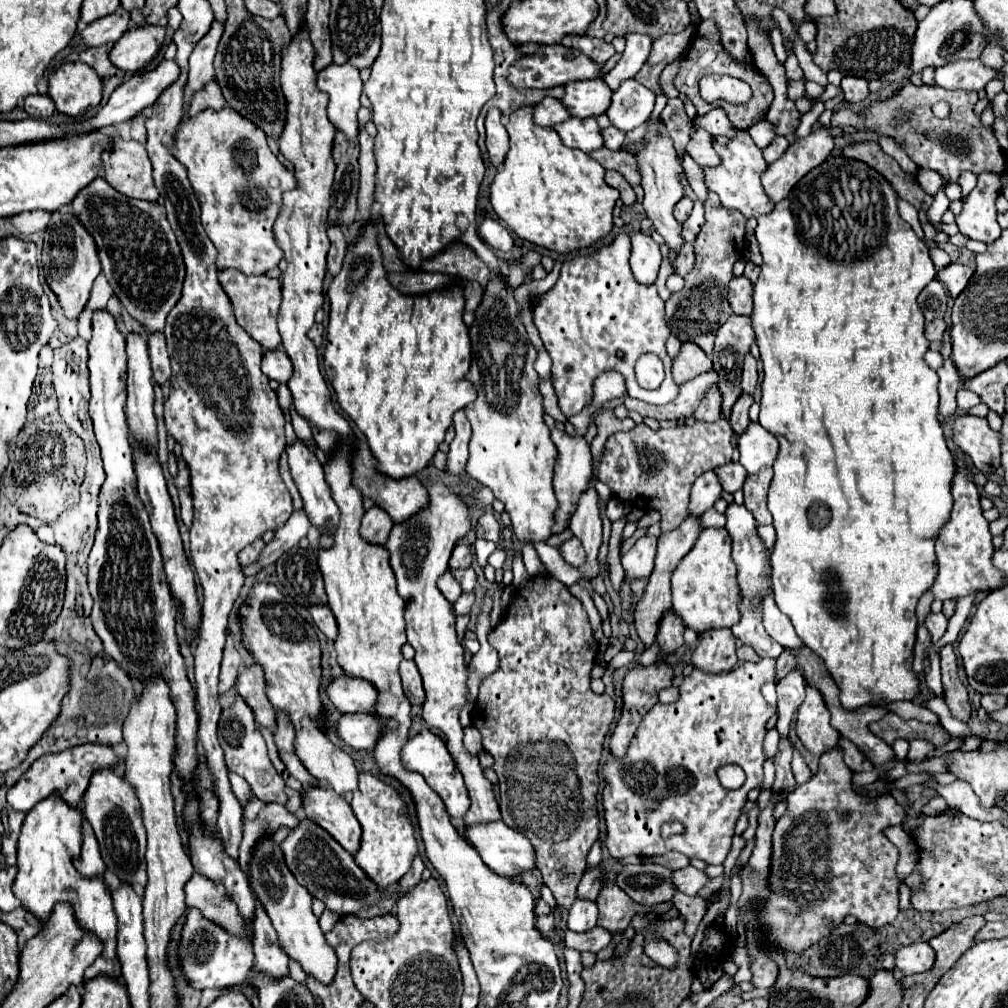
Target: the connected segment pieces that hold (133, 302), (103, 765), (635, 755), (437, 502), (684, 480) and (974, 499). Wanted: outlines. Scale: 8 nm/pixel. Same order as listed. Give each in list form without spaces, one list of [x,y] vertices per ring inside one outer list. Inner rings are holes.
[[[103,177],[91,181],[71,201],[71,211],[91,231],[103,275],[119,297],[123,309],[141,323],[143,333],[163,331],[165,317],[181,297],[185,265],[177,237],[165,217],[165,207],[153,201],[119,195]]]
[[[87,743],[87,745],[77,745],[71,749],[65,749],[61,753],[55,755],[43,755],[41,759],[37,759],[17,781],[15,787],[11,787],[11,791],[7,793],[7,801],[11,803],[11,807],[15,807],[17,811],[31,811],[41,799],[49,797],[53,791],[67,801],[67,805],[77,807],[87,785],[89,779],[95,771],[99,769],[115,769],[119,773],[123,773],[123,759],[119,759],[115,755],[115,751],[109,745],[99,745],[99,743]]]
[[[761,659],[757,663],[739,663],[733,671],[721,675],[707,675],[699,669],[693,669],[689,677],[679,685],[679,699],[675,703],[663,705],[655,703],[651,711],[643,717],[629,749],[623,759],[607,757],[601,767],[605,777],[603,789],[603,817],[607,825],[605,845],[615,859],[627,855],[635,857],[655,857],[667,853],[667,841],[661,837],[659,829],[667,821],[683,823],[685,831],[669,839],[669,849],[681,851],[689,859],[700,859],[707,865],[721,865],[731,849],[731,837],[735,831],[737,817],[741,807],[747,801],[747,793],[761,785],[763,781],[763,737],[767,733],[767,721],[777,713],[763,695],[761,685],[765,681],[775,681],[775,659]],[[723,765],[739,765],[747,779],[737,791],[721,787],[717,769]]]
[[[427,475],[425,487],[429,493],[429,505],[411,515],[411,519],[395,523],[385,547],[391,555],[399,597],[405,601],[407,641],[415,649],[415,663],[425,687],[423,719],[445,735],[445,745],[457,765],[457,771],[465,779],[471,807],[463,817],[463,823],[489,823],[501,819],[499,805],[493,795],[493,785],[483,775],[479,759],[463,747],[463,727],[459,723],[459,713],[467,703],[467,665],[463,659],[465,649],[455,635],[455,615],[451,611],[451,603],[437,589],[437,579],[447,571],[453,547],[471,529],[471,515],[463,497],[441,477]]]
[[[725,419],[713,423],[695,421],[691,427],[681,425],[659,431],[637,425],[627,433],[607,437],[603,455],[595,467],[595,477],[601,479],[619,501],[661,513],[661,531],[669,533],[687,517],[693,481],[705,471],[731,461],[731,435],[731,425]]]
[[[959,451],[959,461],[957,461],[957,473],[951,485],[953,493],[953,511],[951,519],[947,525],[941,529],[937,537],[937,567],[939,575],[931,587],[931,593],[935,599],[947,601],[947,599],[959,599],[965,595],[977,595],[977,593],[991,593],[999,589],[1005,581],[1007,575],[993,567],[991,555],[995,553],[991,545],[991,533],[989,533],[989,523],[981,513],[979,507],[979,491],[973,481],[967,479],[967,469],[965,469],[965,453]]]

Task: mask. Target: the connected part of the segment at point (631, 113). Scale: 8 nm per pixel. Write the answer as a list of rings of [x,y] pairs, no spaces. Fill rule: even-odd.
[[[635,79],[623,81],[617,93],[611,97],[611,105],[605,111],[611,125],[623,133],[643,125],[655,105],[655,93],[637,83]]]

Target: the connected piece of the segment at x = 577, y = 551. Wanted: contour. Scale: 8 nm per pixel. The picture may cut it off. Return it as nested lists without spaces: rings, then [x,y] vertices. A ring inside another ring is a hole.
[[[571,537],[567,539],[563,545],[561,545],[561,557],[573,565],[573,567],[581,567],[585,563],[585,551],[583,551],[583,545],[577,537]]]

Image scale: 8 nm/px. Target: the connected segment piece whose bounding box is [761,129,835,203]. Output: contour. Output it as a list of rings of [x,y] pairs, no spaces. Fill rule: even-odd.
[[[827,129],[811,131],[807,137],[797,139],[781,159],[773,161],[763,173],[761,181],[765,193],[773,203],[779,203],[795,183],[805,177],[813,167],[819,167],[835,149],[835,137]]]

